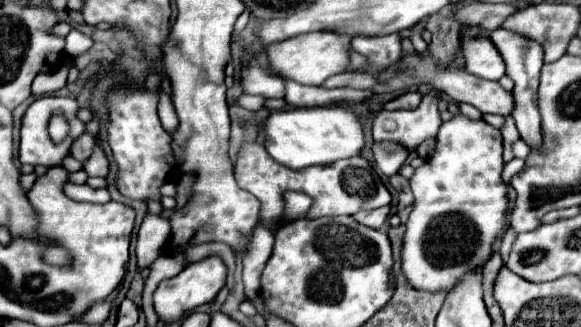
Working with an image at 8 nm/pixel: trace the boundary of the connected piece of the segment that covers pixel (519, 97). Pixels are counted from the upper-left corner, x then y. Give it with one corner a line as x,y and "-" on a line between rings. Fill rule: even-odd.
493,30
489,34
491,42
499,50
503,62
507,64
507,76
515,82
513,94
515,94
515,124
521,134
521,140
525,140
533,150
543,150
543,136
541,136
541,116
537,108
537,86
539,86
539,72
543,66
543,52
537,42
531,42
527,38
519,38
519,34
511,30

